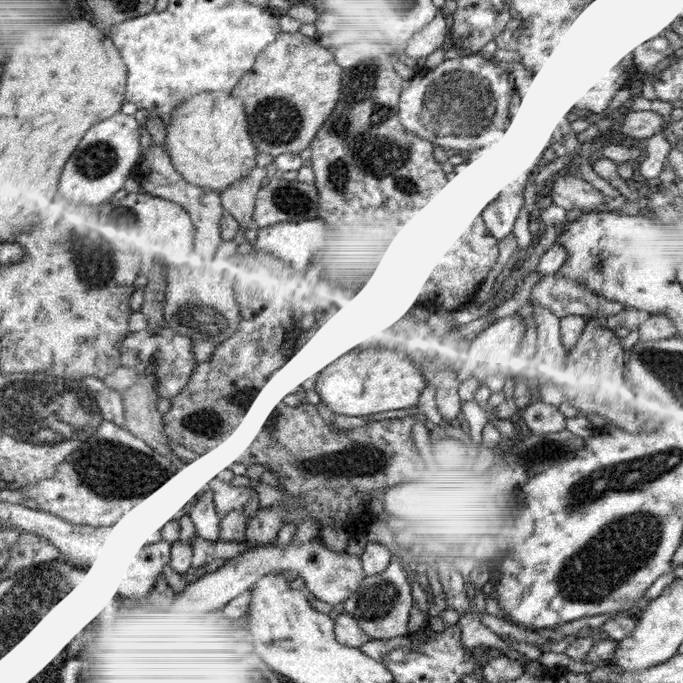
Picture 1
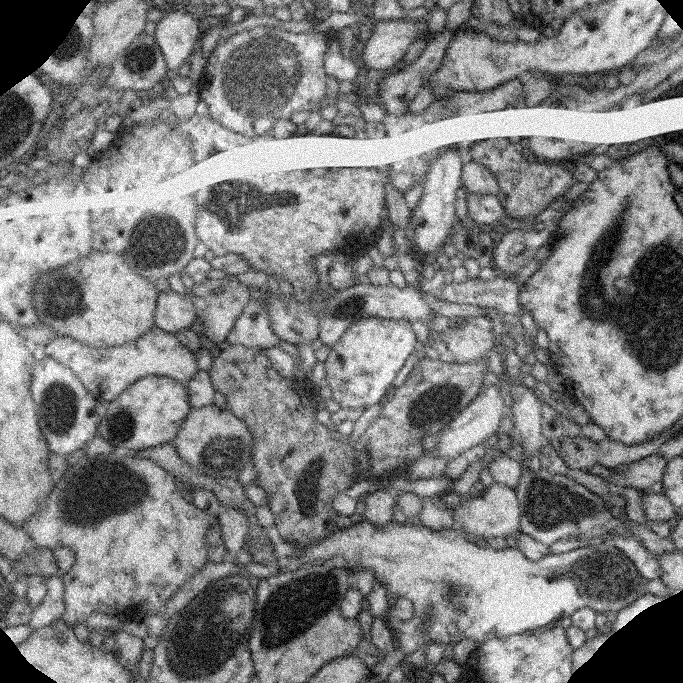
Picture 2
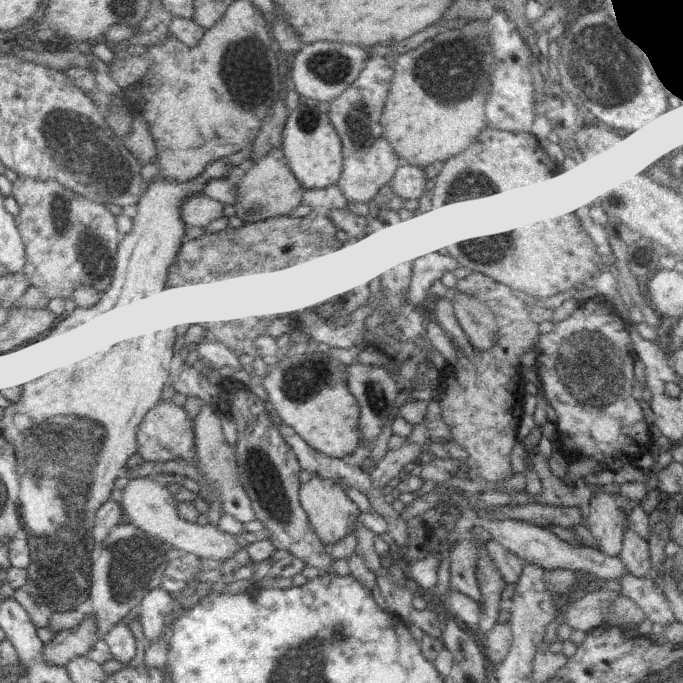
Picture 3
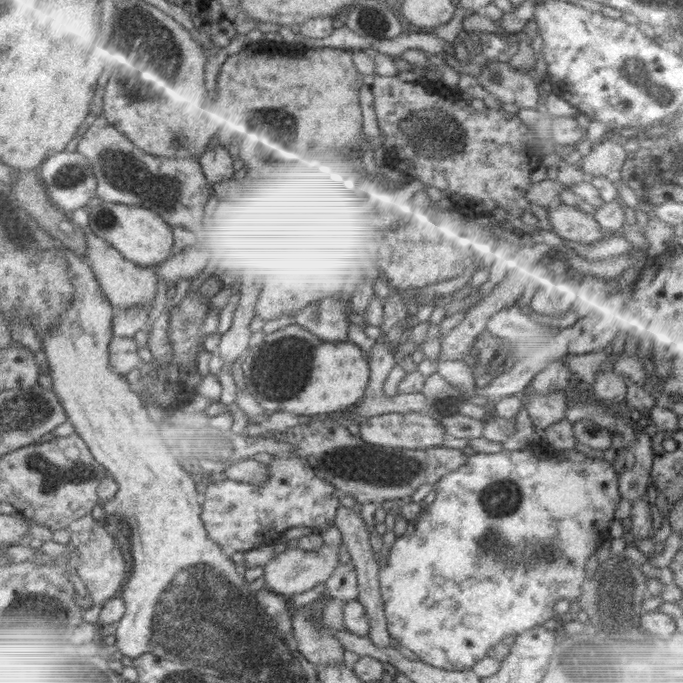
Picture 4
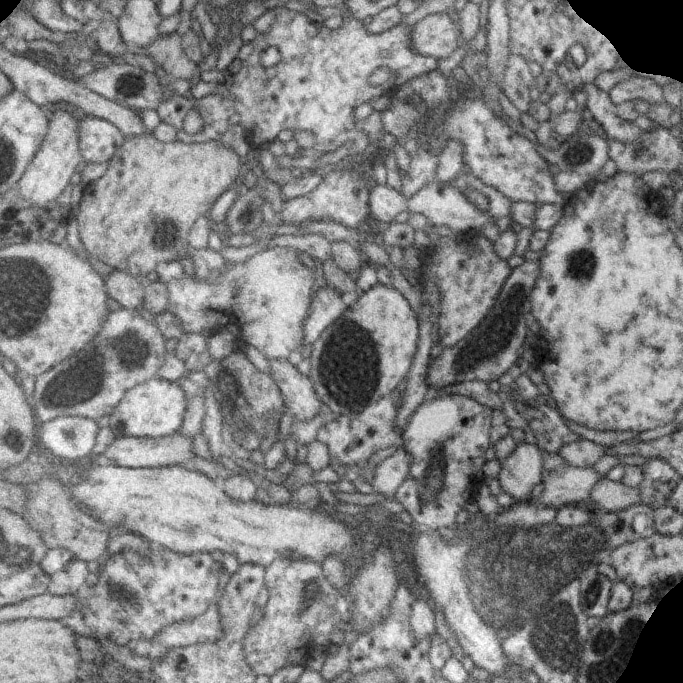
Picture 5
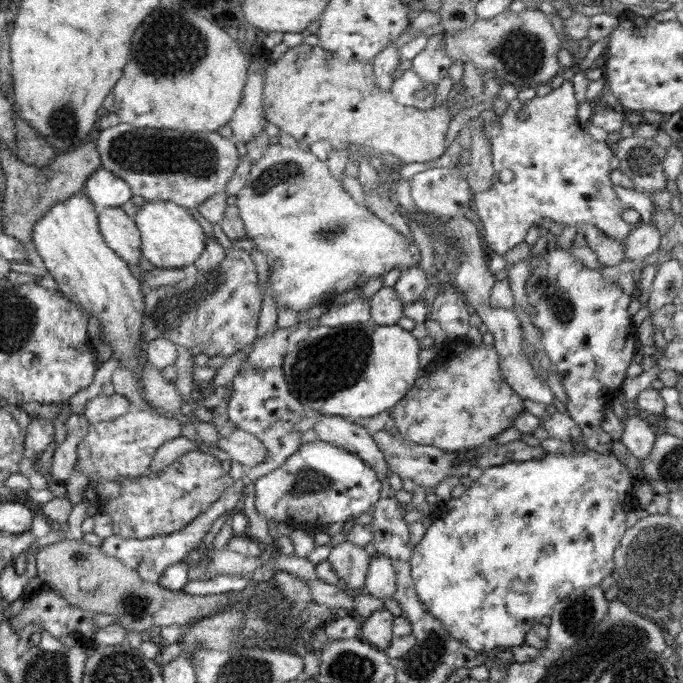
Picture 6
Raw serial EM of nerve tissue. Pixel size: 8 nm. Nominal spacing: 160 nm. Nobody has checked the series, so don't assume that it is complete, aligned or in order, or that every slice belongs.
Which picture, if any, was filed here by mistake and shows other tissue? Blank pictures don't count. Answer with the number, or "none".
none

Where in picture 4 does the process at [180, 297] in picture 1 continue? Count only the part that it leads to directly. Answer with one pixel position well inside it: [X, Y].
[127, 285]

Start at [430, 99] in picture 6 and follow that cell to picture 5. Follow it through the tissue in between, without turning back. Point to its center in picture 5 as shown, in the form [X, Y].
[322, 77]

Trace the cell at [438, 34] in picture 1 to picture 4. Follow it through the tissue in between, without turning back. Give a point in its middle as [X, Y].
[427, 8]

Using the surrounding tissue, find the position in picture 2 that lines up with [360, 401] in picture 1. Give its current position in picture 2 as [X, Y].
[380, 378]

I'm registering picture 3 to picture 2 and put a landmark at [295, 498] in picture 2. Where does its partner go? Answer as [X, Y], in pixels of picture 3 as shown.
[192, 270]

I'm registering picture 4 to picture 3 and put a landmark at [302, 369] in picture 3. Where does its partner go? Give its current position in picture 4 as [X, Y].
[270, 366]

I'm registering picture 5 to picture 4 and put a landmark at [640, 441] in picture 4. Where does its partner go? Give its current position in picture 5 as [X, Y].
[613, 118]

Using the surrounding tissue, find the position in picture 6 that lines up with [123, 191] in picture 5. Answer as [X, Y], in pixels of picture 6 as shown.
[328, 76]

